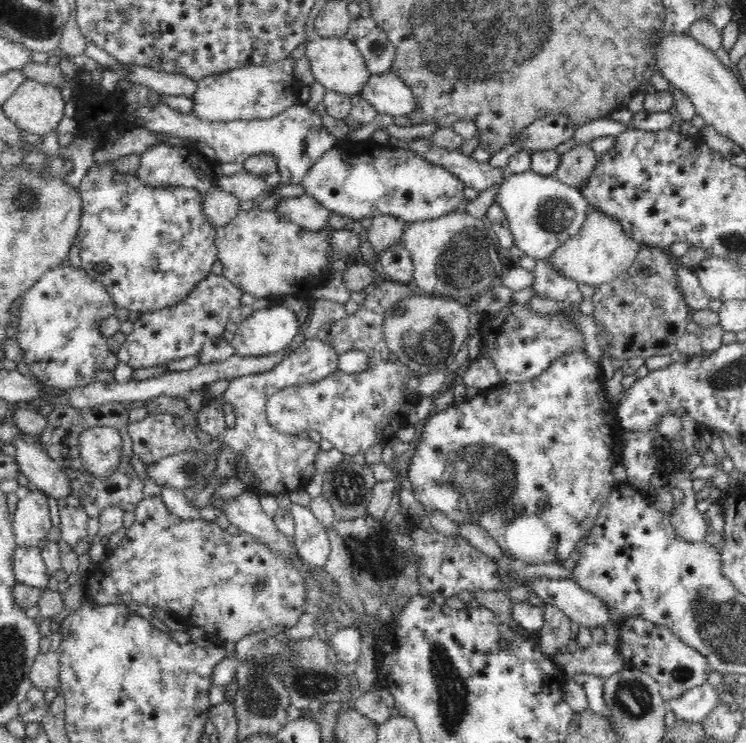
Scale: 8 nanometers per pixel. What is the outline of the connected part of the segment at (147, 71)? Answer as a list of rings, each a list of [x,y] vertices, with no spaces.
[[[130,64],[127,67],[131,70],[131,74],[127,78],[128,80],[136,85],[147,86],[160,94],[191,97],[196,92],[196,81],[186,77],[184,74],[166,73],[136,64]]]

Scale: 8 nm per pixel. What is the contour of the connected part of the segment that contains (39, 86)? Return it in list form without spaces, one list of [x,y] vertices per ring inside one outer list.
[[[26,79],[10,98],[1,104],[3,113],[24,134],[45,136],[63,119],[65,101],[55,86]]]

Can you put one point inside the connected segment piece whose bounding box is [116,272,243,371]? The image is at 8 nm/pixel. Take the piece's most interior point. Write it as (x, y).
(160, 336)

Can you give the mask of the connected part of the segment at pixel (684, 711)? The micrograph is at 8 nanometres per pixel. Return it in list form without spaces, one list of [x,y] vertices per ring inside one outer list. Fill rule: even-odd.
[[[706,681],[703,685],[687,690],[676,700],[665,700],[675,712],[677,719],[702,723],[721,705],[720,693],[716,687]]]

